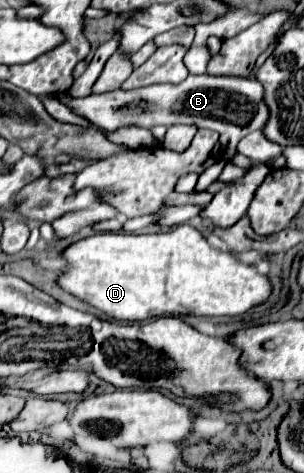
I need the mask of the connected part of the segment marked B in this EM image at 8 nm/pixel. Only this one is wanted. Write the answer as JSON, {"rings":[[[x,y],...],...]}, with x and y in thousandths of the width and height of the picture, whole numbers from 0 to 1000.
{"rings":[[[688,154],[622,159],[589,180],[536,175],[536,180],[490,180],[490,184],[457,184],[457,188],[431,188],[431,192],[385,188],[385,192],[326,197],[326,201],[306,197],[293,205],[266,205],[266,209],[247,209],[247,205],[227,205],[227,201],[201,197],[201,201],[188,201],[188,209],[201,218],[214,218],[247,243],[280,247],[286,256],[299,256],[299,264],[326,268],[332,277],[378,277],[378,273],[411,268],[411,264],[457,264],[457,268],[497,273],[510,264],[563,268],[563,264],[589,264],[589,260],[609,260],[609,264],[635,264],[641,260],[655,273],[701,273],[701,277],[720,281],[727,323],[734,323],[734,332],[747,340],[773,328],[780,302],[806,285],[832,281],[845,273],[865,273],[872,256],[885,252],[885,230],[878,230],[872,209],[865,209],[865,180],[852,171],[819,167],[819,163],[714,163],[714,159],[688,159]]]}

